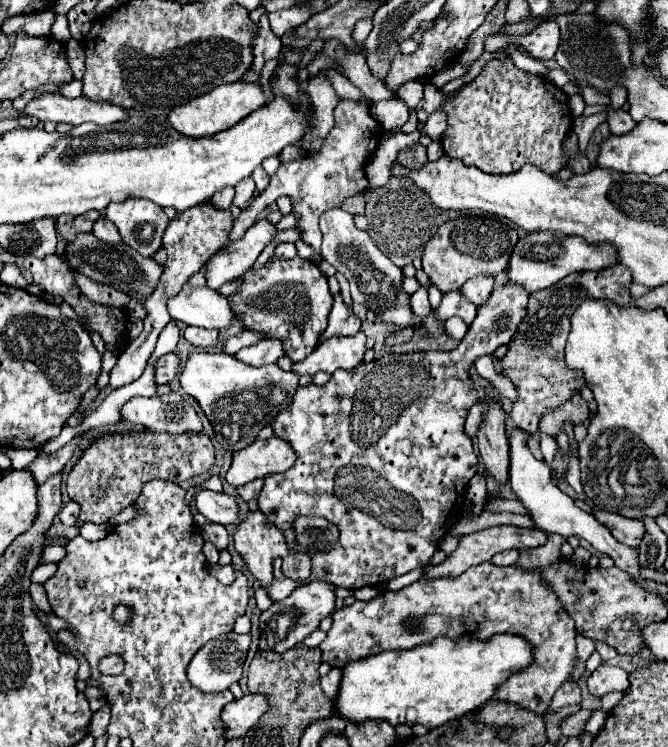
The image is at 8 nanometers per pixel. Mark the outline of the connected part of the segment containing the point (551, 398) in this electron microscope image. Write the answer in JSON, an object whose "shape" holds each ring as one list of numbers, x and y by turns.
{"shape":[[621,264,597,272,577,272,571,274,553,288,539,290,529,296,527,316,523,318,523,324,519,324,517,334,511,338,509,352,501,360,505,366,505,374,513,380,513,384,519,390,519,400,512,405,511,418,517,426,521,426,525,432,535,434,539,432,537,424,539,418,553,410,555,406,569,400,573,392,579,392,585,384,583,374,579,376,577,370,571,370,565,362,565,340,569,336,569,318,579,308,579,304,585,298,593,300,611,300,617,306,627,306,631,300,629,294,631,286,631,272,623,268]]}

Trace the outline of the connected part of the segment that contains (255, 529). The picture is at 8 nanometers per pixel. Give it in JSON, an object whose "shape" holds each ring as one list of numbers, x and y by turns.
{"shape":[[249,510,237,526,233,540,249,572,267,588,273,576,271,562,279,556,279,548,285,542,283,532,261,510]]}

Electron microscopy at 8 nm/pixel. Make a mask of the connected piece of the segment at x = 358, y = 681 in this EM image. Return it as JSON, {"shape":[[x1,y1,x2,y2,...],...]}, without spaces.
{"shape":[[497,634,489,642,453,642,441,636,413,652,383,652,359,658,343,668,335,712,353,724,387,720,391,726,421,724,431,730,481,708,511,672,531,662,529,648,527,640,511,634]]}

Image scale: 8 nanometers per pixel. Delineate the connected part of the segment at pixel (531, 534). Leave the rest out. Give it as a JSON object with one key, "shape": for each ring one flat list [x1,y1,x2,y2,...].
{"shape":[[495,526,495,528,487,528,481,532,473,532,461,538,459,546,455,552,451,552,441,564,429,564,423,572,425,578,443,578,443,576,459,576,463,574,467,568,483,564,487,560,491,560,493,554,497,552,505,552,505,550,523,550,523,548,535,548,545,544,547,540,547,532,543,530,525,530,525,528,515,528,515,526]]}

